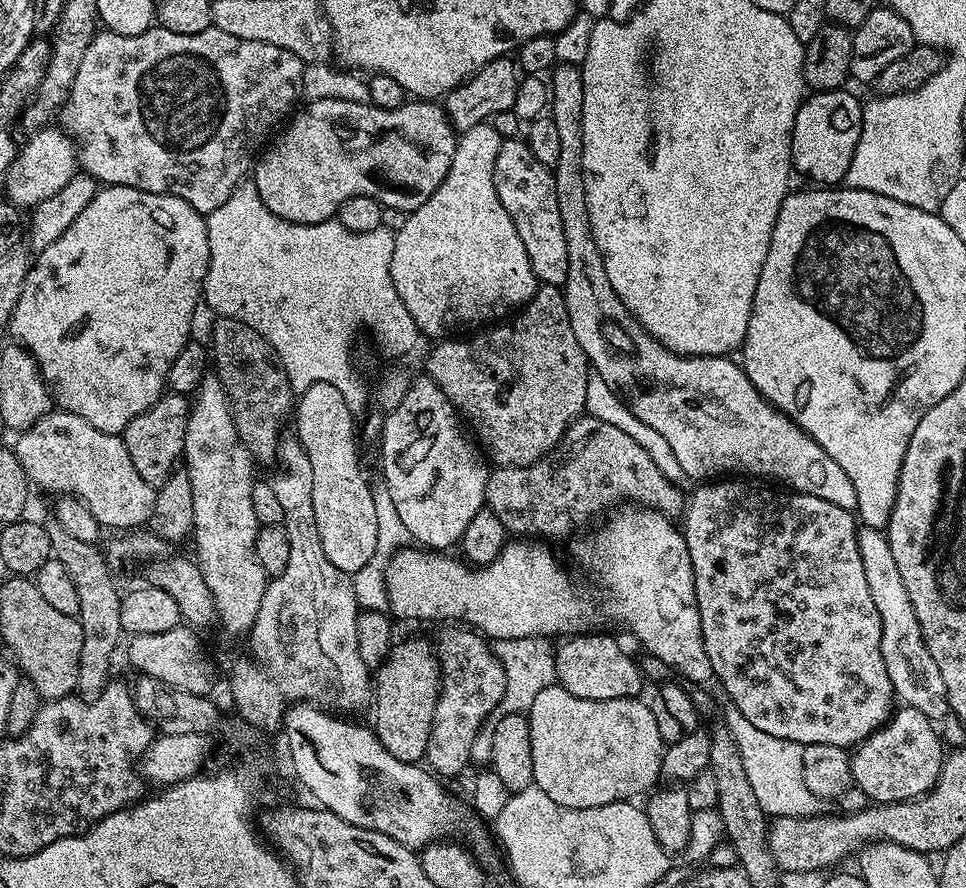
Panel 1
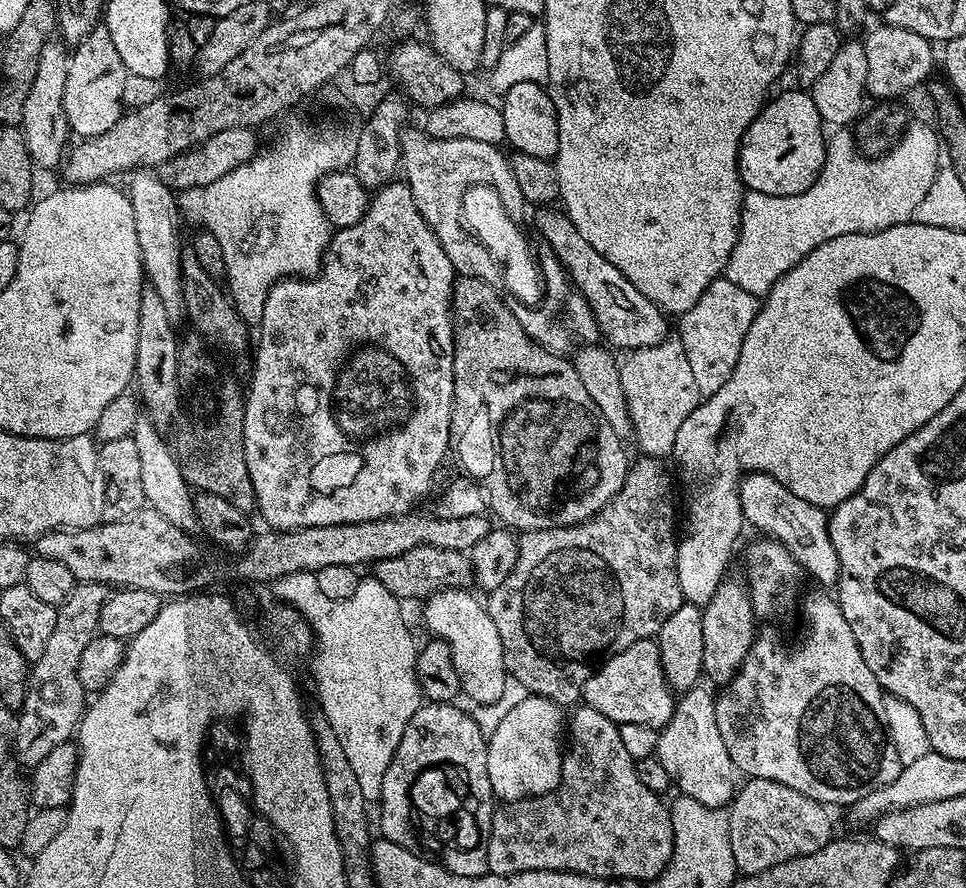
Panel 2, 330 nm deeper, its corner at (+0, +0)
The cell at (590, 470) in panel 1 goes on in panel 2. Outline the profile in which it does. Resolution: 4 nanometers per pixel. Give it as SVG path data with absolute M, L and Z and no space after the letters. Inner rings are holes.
M640 458L628 470L628 477L616 497L606 505L599 514L591 516L583 524L575 524L569 528L547 528L525 532L519 537L520 557L506 582L498 586L486 600L486 607L490 618L494 618L494 626L498 626L498 638L502 638L504 651L504 667L509 676L518 678L526 686L526 690L533 696L544 696L561 706L575 705L581 699L584 684L596 671L597 661L588 660L595 652L604 652L605 657L615 652L626 650L634 646L639 640L650 640L660 631L662 622L678 610L680 604L685 603L682 586L678 586L678 570L676 569L676 546L678 543L678 528L676 532L676 496L672 493L672 480L659 459Z

